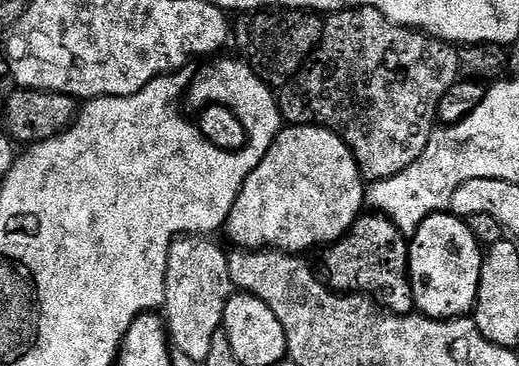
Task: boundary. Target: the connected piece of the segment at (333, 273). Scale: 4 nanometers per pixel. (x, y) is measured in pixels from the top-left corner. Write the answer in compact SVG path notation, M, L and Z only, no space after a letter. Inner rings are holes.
M378 213L367 214L360 214L355 220L354 227L345 236L346 241L330 244L318 252L318 274L332 291L340 293L354 293L357 287L379 287L378 302L392 315L403 315L403 307L414 308L415 305L411 295L411 277L407 273L408 240L391 219ZM363 243L375 243L375 263L383 263L383 259L387 259L387 263L395 263L395 271L387 267L387 275L371 275L375 267L363 267ZM383 243L387 243L387 247L383 247Z

